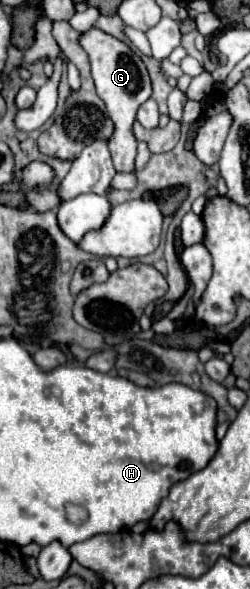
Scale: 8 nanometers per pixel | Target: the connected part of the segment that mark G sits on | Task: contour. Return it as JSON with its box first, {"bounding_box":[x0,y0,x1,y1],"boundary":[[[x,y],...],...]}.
{"bounding_box":[78,28,152,172],"boundary":[[[98,28],[86,30],[80,36],[78,44],[84,48],[84,52],[90,58],[92,78],[94,78],[98,96],[106,104],[106,110],[108,110],[108,114],[114,122],[114,134],[108,140],[108,144],[122,144],[122,158],[120,156],[112,158],[112,162],[116,162],[116,172],[134,172],[138,140],[132,134],[132,124],[136,122],[136,110],[152,94],[152,84],[150,84],[148,70],[146,70],[142,58],[136,52],[132,52],[132,48],[128,44],[124,44],[122,40],[102,32]]]}

